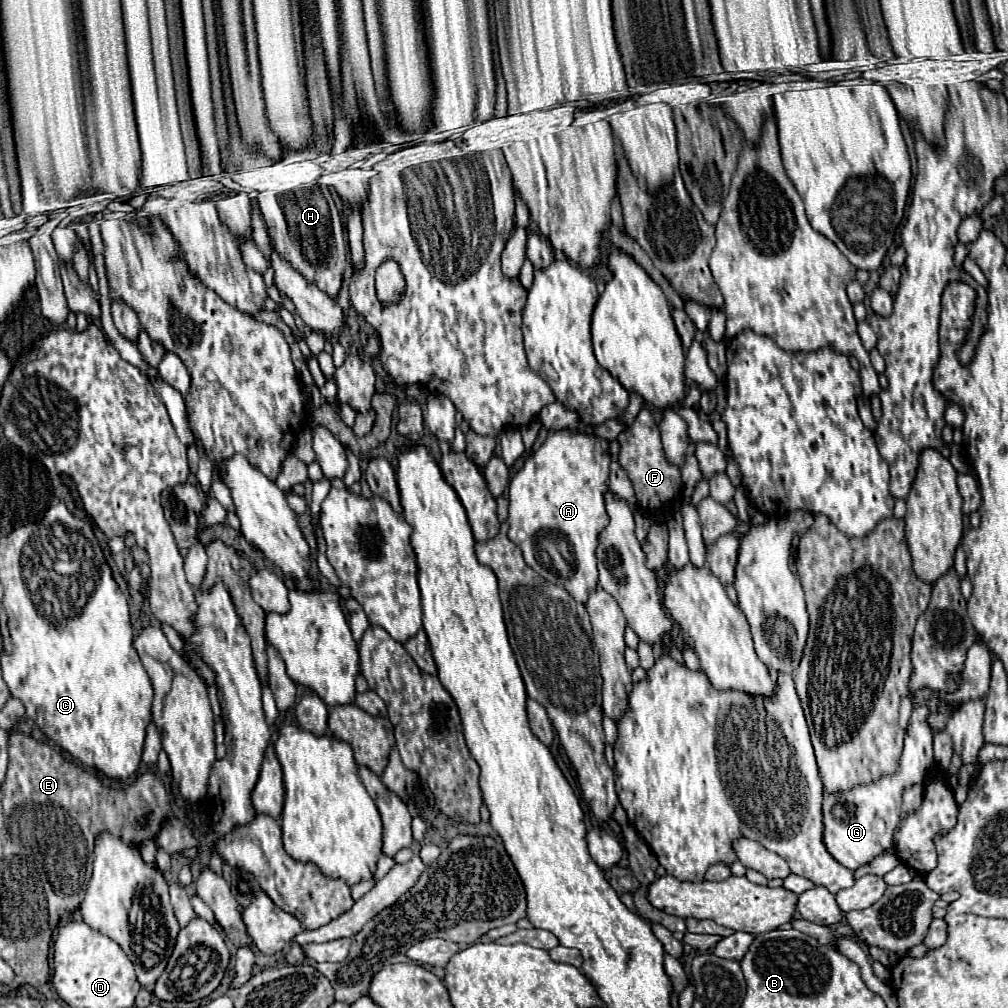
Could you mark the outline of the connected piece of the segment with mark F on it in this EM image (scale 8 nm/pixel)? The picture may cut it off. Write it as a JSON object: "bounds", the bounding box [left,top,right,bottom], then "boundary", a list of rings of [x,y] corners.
{"bounds":[617,408,681,508],"boundary":[[[647,408],[641,410],[635,422],[619,434],[619,444],[621,444],[621,450],[619,450],[617,462],[627,472],[633,484],[637,506],[639,508],[669,506],[669,502],[673,500],[673,494],[681,494],[681,472],[679,472],[679,466],[667,460],[663,452],[659,428]]]}

